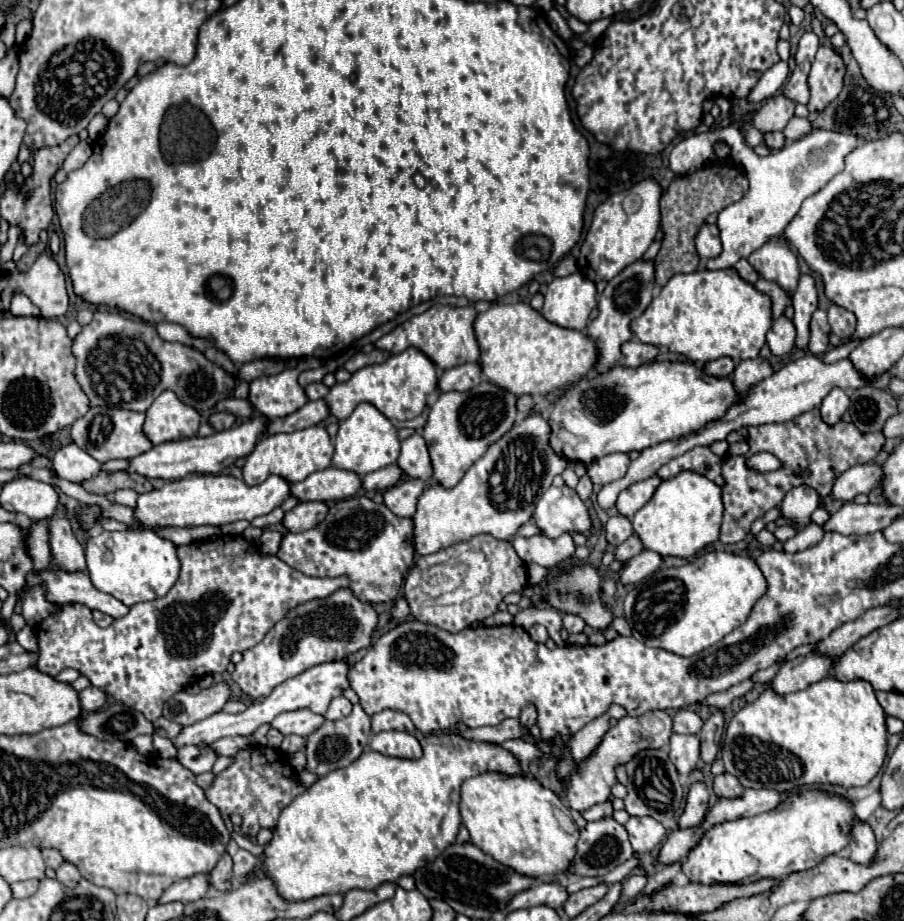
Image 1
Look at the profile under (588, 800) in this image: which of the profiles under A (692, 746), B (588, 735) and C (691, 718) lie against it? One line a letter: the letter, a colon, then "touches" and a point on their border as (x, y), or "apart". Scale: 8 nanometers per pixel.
A: touches (668, 740)
B: touches (588, 756)
C: touches (672, 722)

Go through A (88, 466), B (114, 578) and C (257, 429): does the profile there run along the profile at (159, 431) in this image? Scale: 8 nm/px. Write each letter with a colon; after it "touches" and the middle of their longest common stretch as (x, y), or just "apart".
A: apart
B: apart
C: touches (175, 439)

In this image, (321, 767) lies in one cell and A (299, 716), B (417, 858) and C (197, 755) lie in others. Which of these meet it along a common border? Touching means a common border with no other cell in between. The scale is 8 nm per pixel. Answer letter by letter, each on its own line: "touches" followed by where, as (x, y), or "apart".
A: touches (315, 729)
B: touches (344, 766)
C: apart

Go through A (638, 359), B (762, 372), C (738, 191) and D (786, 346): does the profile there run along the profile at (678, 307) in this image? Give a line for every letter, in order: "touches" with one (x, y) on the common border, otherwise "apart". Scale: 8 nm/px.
A: touches (645, 342)
B: touches (747, 359)
C: touches (678, 274)
D: touches (767, 331)

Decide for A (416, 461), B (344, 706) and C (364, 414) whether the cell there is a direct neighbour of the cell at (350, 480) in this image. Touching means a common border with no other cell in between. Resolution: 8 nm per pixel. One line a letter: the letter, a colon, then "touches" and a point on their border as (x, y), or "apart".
A: apart
B: apart
C: touches (346, 470)

